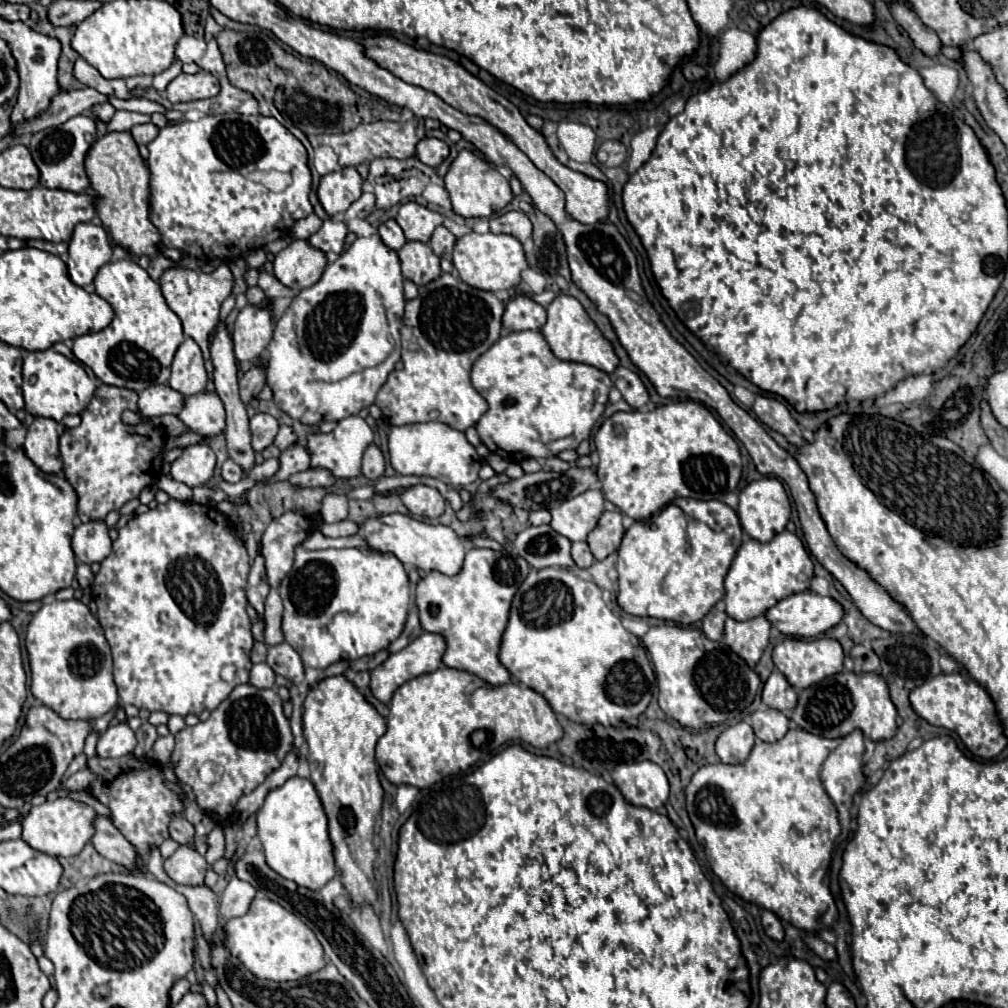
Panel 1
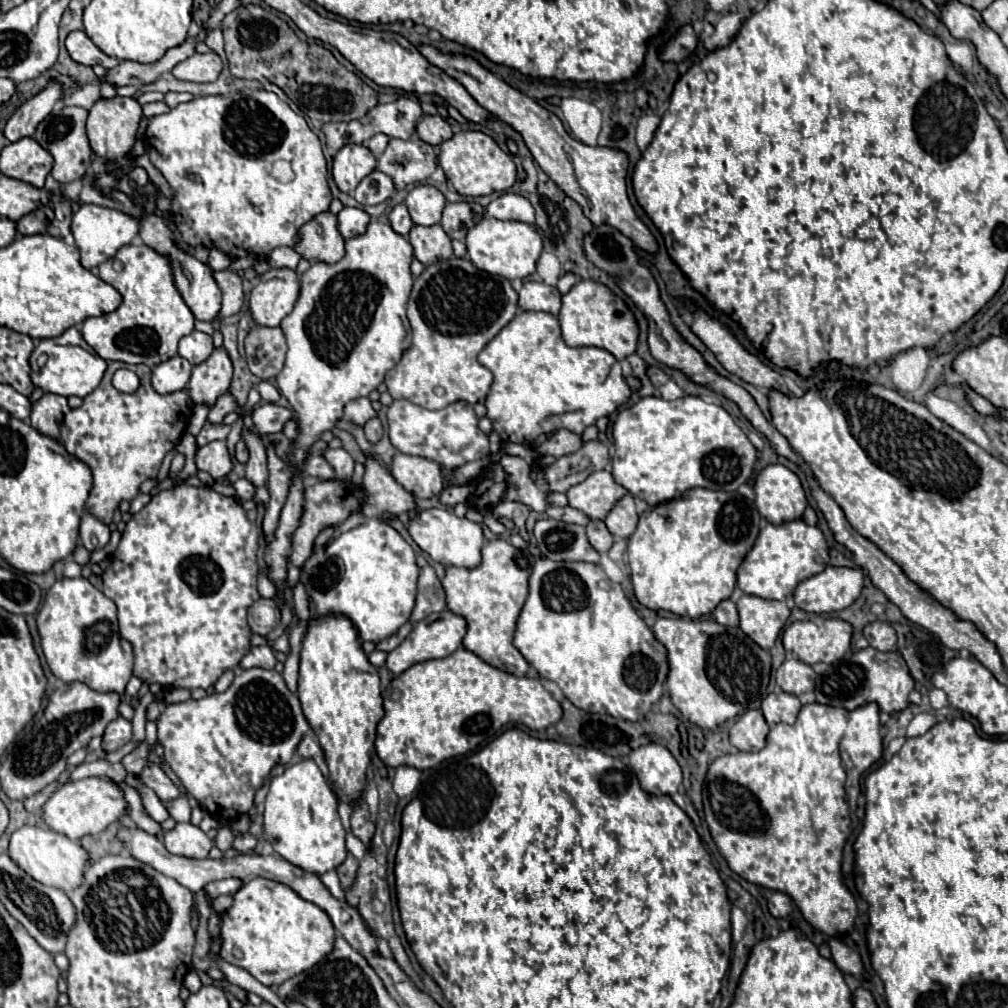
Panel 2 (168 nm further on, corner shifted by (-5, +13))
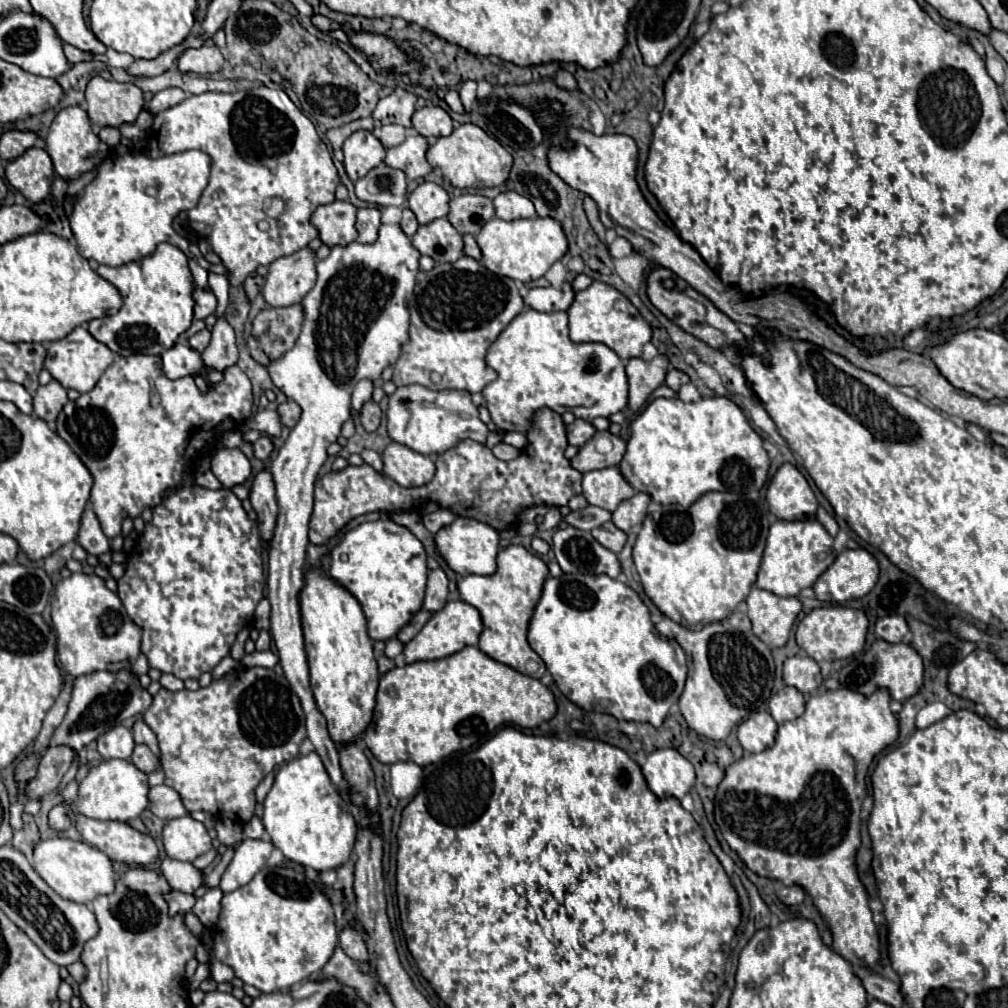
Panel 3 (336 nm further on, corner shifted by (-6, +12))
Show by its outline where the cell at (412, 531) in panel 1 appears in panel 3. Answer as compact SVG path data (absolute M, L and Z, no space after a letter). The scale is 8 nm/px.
M457 517L451 525L443 527L437 535L435 535L435 543L439 553L443 555L443 559L447 561L447 565L459 573L459 575L493 575L497 571L497 553L499 553L499 533L483 523L483 521L475 521L475 519L467 519L467 517Z

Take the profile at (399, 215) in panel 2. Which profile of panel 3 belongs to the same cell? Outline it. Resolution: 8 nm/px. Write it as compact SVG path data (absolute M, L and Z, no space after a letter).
M405 207L405 209L403 209L403 219L401 219L401 229L405 231L407 237L413 237L413 233L417 231L417 227L419 227L419 221L415 219L413 211Z

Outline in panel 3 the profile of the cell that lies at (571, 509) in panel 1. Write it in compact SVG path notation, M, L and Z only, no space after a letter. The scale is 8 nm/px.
M605 467L583 475L583 495L589 505L603 507L613 513L621 501L635 495L635 489L625 481L619 467Z

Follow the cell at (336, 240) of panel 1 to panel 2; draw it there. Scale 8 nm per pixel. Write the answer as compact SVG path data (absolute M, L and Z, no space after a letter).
M342 208L338 212L338 232L342 234L344 240L362 234L368 222L370 222L370 216L360 208Z

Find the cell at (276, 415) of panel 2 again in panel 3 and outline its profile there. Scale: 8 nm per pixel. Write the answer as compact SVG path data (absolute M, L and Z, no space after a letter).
M285 401L283 405L277 407L279 415L281 415L281 423L287 427L295 427L295 423L301 417L301 407L295 401Z

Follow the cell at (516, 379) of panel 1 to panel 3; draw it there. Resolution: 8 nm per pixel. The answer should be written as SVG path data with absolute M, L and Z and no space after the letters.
M535 309L521 311L503 329L497 341L489 347L485 359L487 365L497 371L497 379L483 389L485 407L489 409L497 429L503 433L507 431L527 433L529 419L541 407L549 407L557 413L565 413L567 409L573 407L597 407L599 415L589 417L589 421L595 417L609 417L627 407L627 377L623 361L617 357L615 351L611 351L603 343L573 343L569 339L565 311L551 311L551 313L541 313Z

